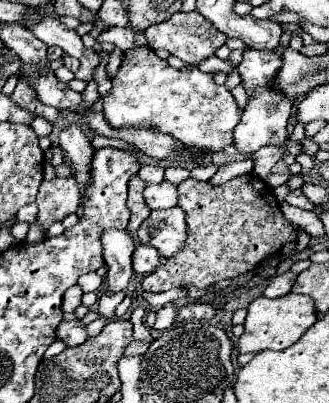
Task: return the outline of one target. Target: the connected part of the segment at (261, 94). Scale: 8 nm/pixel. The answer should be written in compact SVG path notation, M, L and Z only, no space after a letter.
M248 48L244 52L244 58L238 66L238 72L242 76L242 86L246 88L246 92L250 94L248 106L242 112L242 120L238 122L236 130L234 130L234 146L238 150L238 154L242 156L250 156L256 150L260 150L262 146L284 146L286 142L286 124L292 112L292 100L272 92L268 88L268 82L274 78L274 74L278 72L278 68L282 66L282 58L274 52L266 52L266 50L254 50Z

